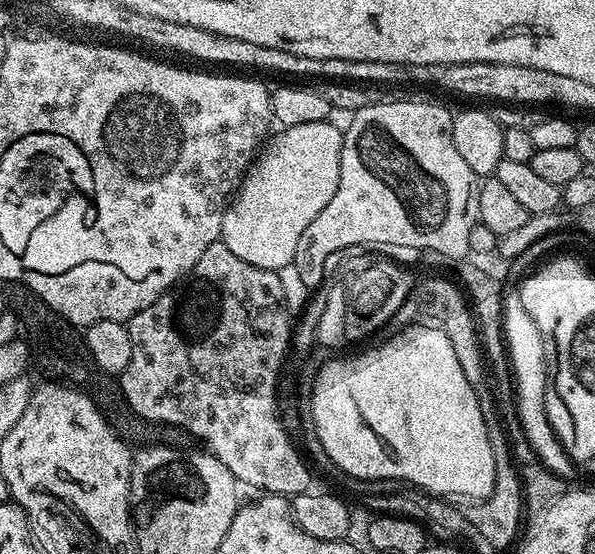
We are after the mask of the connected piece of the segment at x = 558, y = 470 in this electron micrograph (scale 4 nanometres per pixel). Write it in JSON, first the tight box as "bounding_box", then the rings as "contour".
{"bounding_box":[501,289,578,481],"contour":[[[512,289],[503,296],[501,306],[502,335],[507,347],[512,373],[514,375],[514,394],[516,397],[516,412],[520,418],[522,429],[526,433],[526,441],[530,441],[530,449],[554,473],[559,479],[571,481],[578,470],[577,464],[566,453],[566,449],[560,444],[560,439],[554,433],[550,425],[550,417],[546,413],[545,393],[547,391],[548,376],[548,353],[544,346],[544,339],[541,337],[537,323],[526,312],[522,304],[521,295],[517,290]]]}

